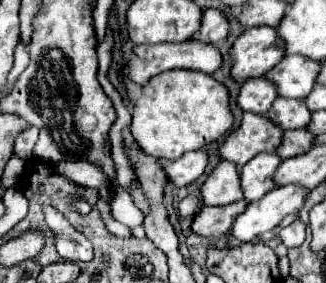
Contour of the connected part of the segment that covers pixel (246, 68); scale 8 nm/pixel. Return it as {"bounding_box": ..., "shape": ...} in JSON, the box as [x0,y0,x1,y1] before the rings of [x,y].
{"bounding_box":[231,26,285,82],"shape":[[[267,26],[247,28],[235,40],[231,54],[233,54],[231,74],[239,82],[267,74],[285,56],[277,30]]]}

